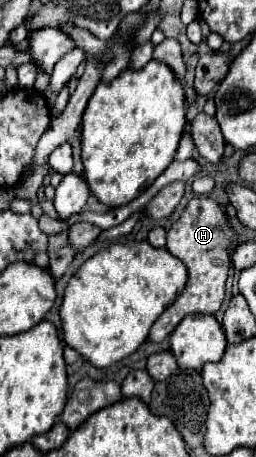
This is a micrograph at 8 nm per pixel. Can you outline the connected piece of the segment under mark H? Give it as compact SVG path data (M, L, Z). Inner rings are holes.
M195 196L189 200L179 220L173 222L173 226L167 230L167 246L165 246L173 256L183 260L183 264L189 270L189 280L179 298L171 306L167 306L167 310L159 316L159 320L151 328L149 340L161 342L175 330L175 326L187 314L215 314L221 308L225 296L225 282L231 266L233 234L235 230L231 230L225 212L215 200L211 200L209 196Z

